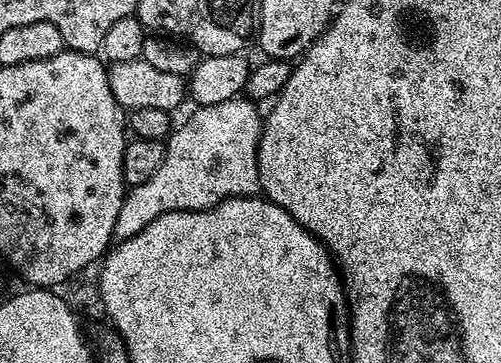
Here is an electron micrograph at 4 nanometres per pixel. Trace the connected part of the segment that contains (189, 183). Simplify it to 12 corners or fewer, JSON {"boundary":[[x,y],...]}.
{"boundary":[[240,95],[174,126],[124,192],[116,242],[169,211],[260,192],[263,117]]}

